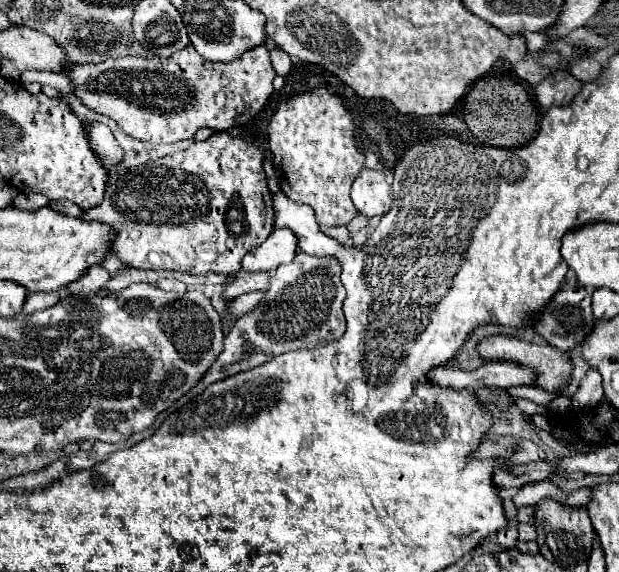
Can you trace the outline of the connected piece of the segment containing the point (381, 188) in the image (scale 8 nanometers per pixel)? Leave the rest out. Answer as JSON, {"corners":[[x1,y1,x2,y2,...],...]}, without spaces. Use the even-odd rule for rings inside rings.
{"corners":[[363,169,351,187,351,199,365,217,385,215,391,209,391,191,381,169]]}

